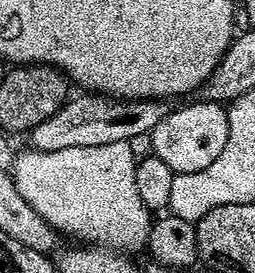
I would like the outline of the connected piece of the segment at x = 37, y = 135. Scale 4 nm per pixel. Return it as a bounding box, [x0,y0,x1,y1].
[27,93,172,151]

